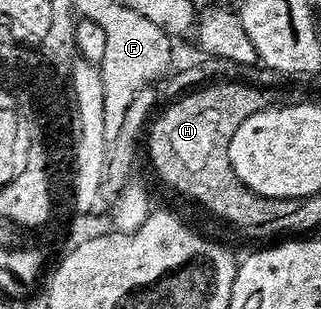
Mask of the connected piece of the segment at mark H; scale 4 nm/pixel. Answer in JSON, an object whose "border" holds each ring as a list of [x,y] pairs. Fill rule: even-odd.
{"border":[[[214,81],[183,94],[158,120],[149,124],[150,163],[170,187],[207,207],[218,219],[246,229],[246,187],[236,177],[228,157],[232,133],[254,111],[271,106],[266,91],[243,81]]]}

